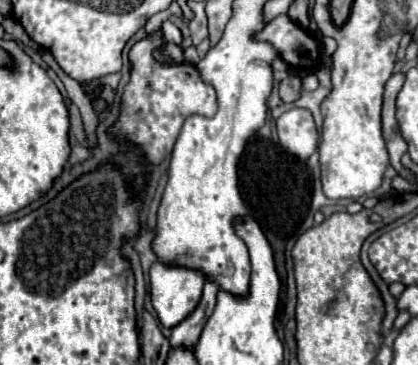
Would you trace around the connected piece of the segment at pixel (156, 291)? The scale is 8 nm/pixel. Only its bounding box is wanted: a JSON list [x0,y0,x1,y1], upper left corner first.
[150,261,204,327]

